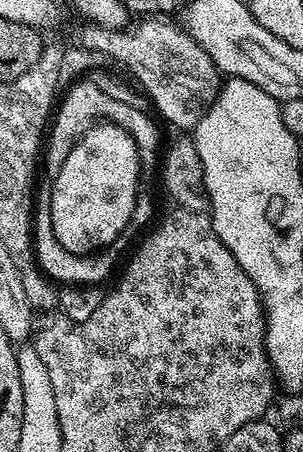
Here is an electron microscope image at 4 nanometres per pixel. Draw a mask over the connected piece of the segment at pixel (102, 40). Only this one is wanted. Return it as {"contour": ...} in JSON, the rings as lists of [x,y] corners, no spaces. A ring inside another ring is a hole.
{"contour":[[[146,17],[134,29],[120,30],[104,29],[92,23],[81,33],[79,44],[87,51],[120,63],[148,95],[160,119],[190,131],[221,91],[222,74],[192,36],[176,23],[162,19],[165,18]]]}

